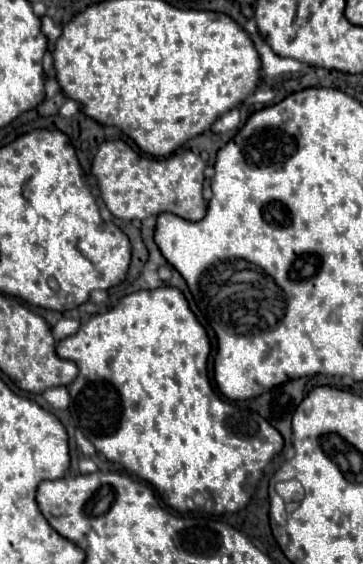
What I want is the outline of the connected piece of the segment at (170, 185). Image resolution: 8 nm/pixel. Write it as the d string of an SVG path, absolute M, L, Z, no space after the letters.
M123 140L103 142L93 158L93 174L97 176L101 198L115 218L145 220L163 212L173 212L185 220L201 220L207 212L203 200L205 162L191 150L171 154L167 158L141 156Z

